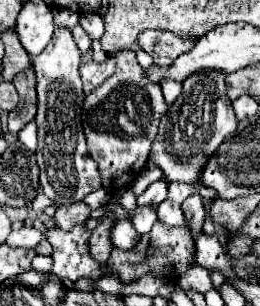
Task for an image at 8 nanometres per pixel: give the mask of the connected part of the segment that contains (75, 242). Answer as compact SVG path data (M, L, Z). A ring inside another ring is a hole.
M77 225L73 231L63 233L61 229L49 229L47 239L53 247L53 273L57 277L67 277L69 281L77 281L81 277L99 279L107 275L105 263L97 263L95 259L89 259L87 251L87 239L91 233L83 229L83 225Z

